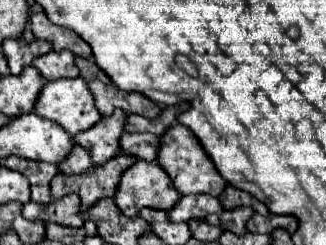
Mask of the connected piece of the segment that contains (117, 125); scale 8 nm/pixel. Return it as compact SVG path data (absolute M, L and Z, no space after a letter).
M115 110L109 118L101 118L93 128L75 136L75 142L87 148L95 166L105 164L119 152L119 138L125 128L125 118L127 116L123 110Z

